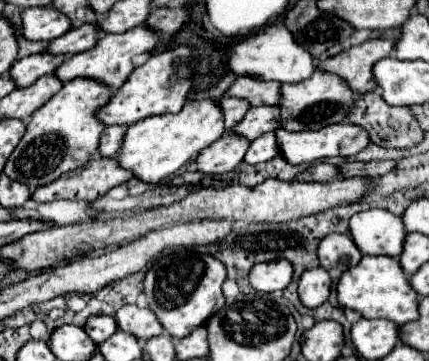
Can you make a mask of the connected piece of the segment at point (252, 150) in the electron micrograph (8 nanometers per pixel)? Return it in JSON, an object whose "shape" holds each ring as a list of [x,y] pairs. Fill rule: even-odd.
{"shape":[[[266,132],[266,134],[262,134],[260,138],[256,138],[250,144],[250,148],[248,148],[246,156],[244,156],[244,162],[260,164],[260,162],[266,162],[266,160],[270,160],[270,158],[274,158],[278,154],[280,154],[280,150],[278,150],[274,132]]]}

